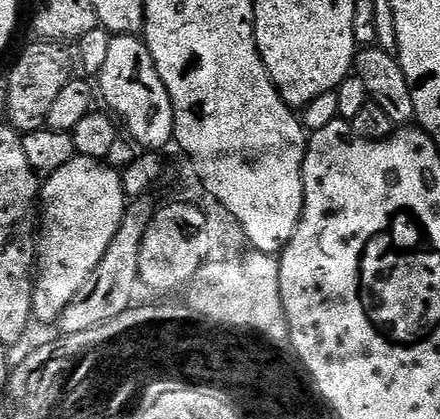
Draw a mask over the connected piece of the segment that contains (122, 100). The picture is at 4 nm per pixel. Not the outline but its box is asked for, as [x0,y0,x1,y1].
[96,35,174,151]

